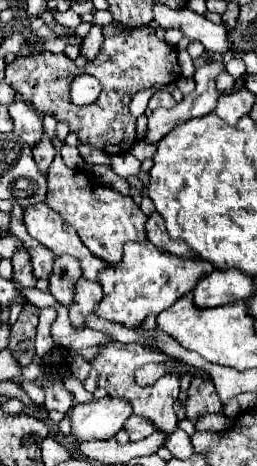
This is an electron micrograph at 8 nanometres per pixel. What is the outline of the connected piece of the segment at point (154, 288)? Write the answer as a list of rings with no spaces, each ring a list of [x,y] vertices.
[[[149,240],[129,242],[125,244],[121,264],[105,268],[105,272],[99,276],[99,284],[103,286],[103,300],[95,314],[105,320],[123,324],[125,328],[137,328],[147,316],[161,314],[179,296],[193,290],[197,280],[209,272],[213,272],[213,266],[207,260],[181,260],[179,256],[169,256]]]

